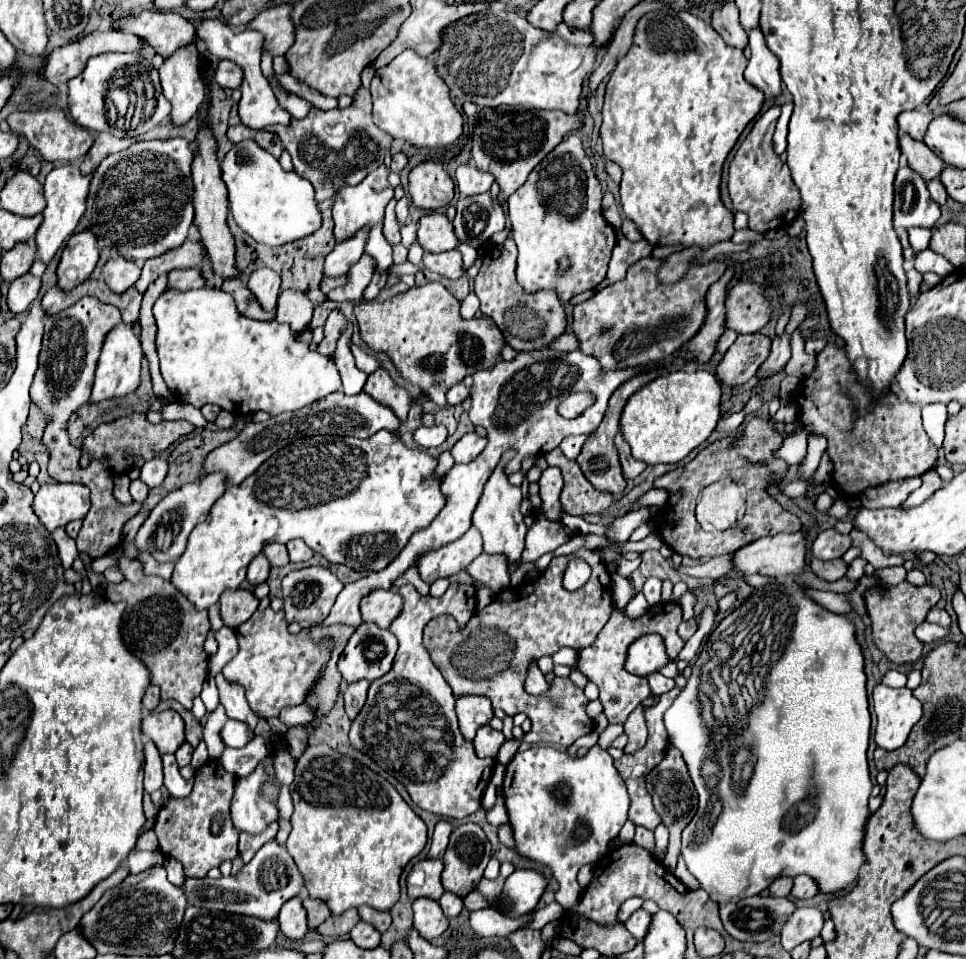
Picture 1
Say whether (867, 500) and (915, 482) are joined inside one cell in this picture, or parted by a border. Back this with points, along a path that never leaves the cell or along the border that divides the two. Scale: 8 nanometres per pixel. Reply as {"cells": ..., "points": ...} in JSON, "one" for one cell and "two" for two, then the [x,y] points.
{"cells":"one","points":[[869,503]]}

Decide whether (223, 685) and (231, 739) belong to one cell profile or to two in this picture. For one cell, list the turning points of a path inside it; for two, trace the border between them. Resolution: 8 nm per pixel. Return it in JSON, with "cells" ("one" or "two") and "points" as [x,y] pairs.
{"cells":"two","points":[[229,719],[235,719],[246,723],[246,725],[248,725],[249,727],[249,734],[252,737]]}

